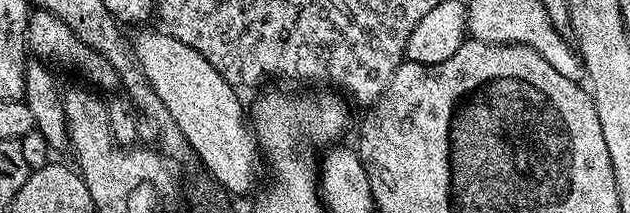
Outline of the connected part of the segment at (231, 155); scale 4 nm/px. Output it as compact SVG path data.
M166 30L163 31L143 31L133 39L135 55L139 58L149 85L157 89L157 97L165 101L169 113L173 113L173 121L181 125L181 131L190 141L196 158L205 163L210 178L232 196L249 194L259 179L261 148L255 140L255 132L250 122L245 118L245 103L243 107L242 101L239 100L240 92L232 87L229 81L225 81L225 77L221 77L221 73L217 73L217 69L213 69L213 65L209 65L209 61L205 61L201 53L197 53L197 49L185 45L185 41Z

